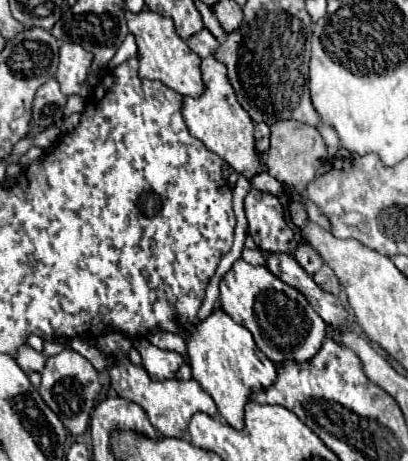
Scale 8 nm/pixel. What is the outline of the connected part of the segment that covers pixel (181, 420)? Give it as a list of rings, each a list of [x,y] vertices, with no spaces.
[[[123,333],[101,335],[101,337],[97,337],[97,347],[105,355],[111,355],[115,359],[115,363],[107,369],[107,375],[111,379],[111,385],[117,391],[117,395],[141,405],[145,409],[151,425],[155,429],[159,429],[165,437],[181,437],[187,429],[189,419],[197,411],[205,411],[209,415],[217,413],[213,399],[199,387],[197,381],[193,381],[193,379],[191,381],[177,381],[177,379],[153,381],[153,379],[149,379],[149,375],[145,373],[145,369],[141,365],[133,365],[129,361],[127,354],[132,348],[132,343],[127,335],[123,335]]]

